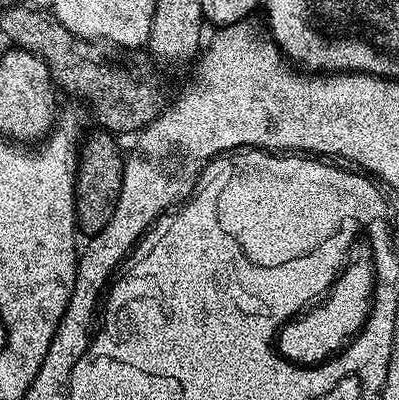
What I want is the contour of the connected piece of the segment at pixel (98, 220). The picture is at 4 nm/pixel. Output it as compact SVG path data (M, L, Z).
M94 129L85 136L78 152L78 182L74 196L74 222L83 236L98 235L112 212L116 210L116 201L120 197L122 184L123 152L118 152L115 136L105 129Z

